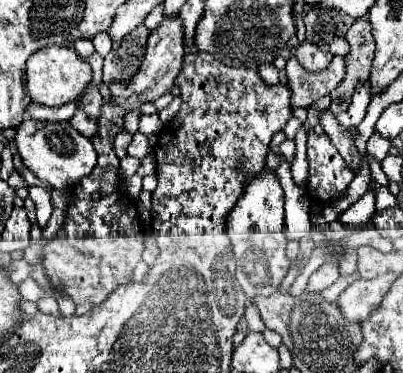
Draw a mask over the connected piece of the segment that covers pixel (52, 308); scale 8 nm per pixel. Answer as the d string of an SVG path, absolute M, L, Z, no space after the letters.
M45 293L45 297L41 297L41 299L37 301L37 305L39 305L39 311L41 311L41 313L61 315L61 313L59 313L59 309L57 309L57 301L53 299L53 295L47 295L47 293Z

